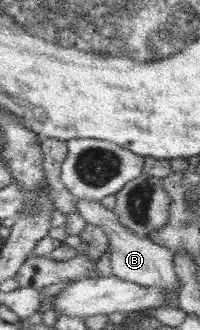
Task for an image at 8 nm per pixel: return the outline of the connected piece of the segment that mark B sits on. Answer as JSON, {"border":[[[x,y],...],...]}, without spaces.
{"border":[[[76,200],[76,211],[87,224],[96,225],[101,228],[108,239],[110,276],[117,277],[123,281],[149,288],[165,288],[169,299],[167,306],[175,308],[176,297],[171,291],[176,276],[173,270],[173,254],[163,245],[157,245],[155,241],[133,233],[128,227],[123,227],[112,210],[105,209],[98,201]]]}

